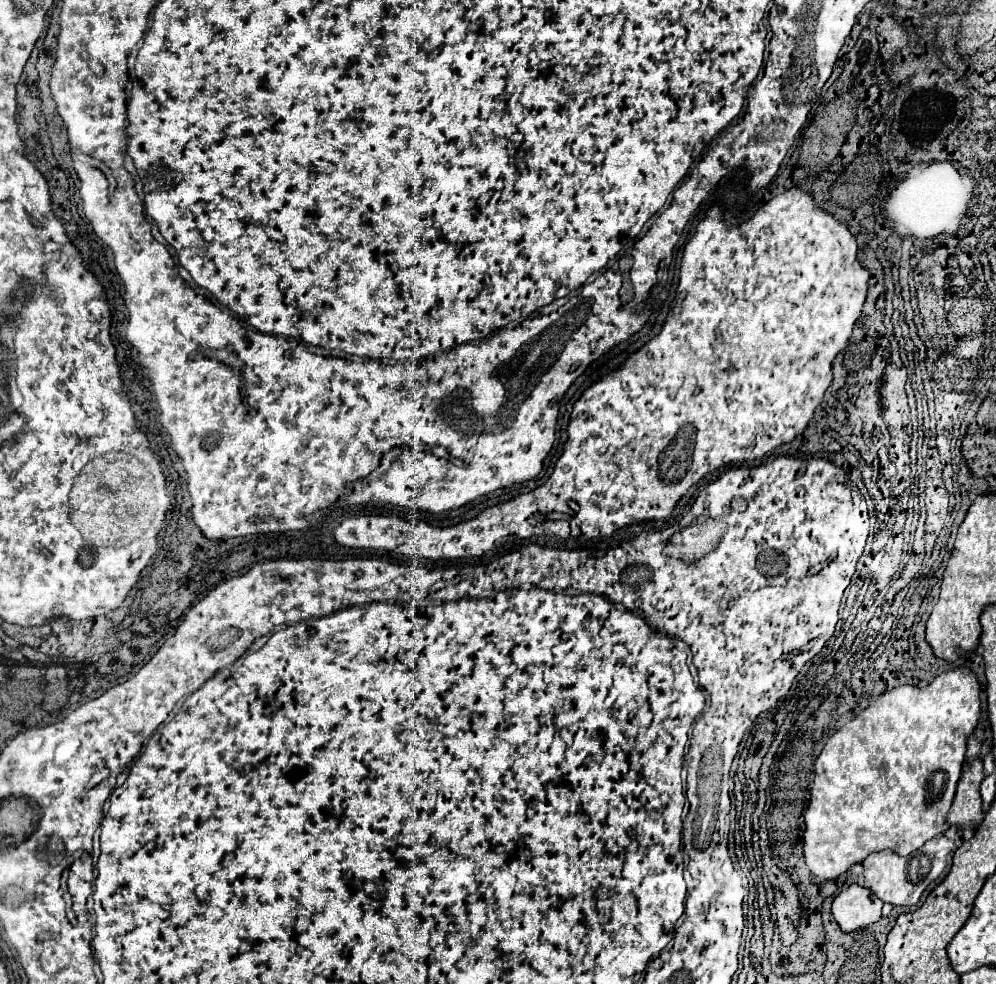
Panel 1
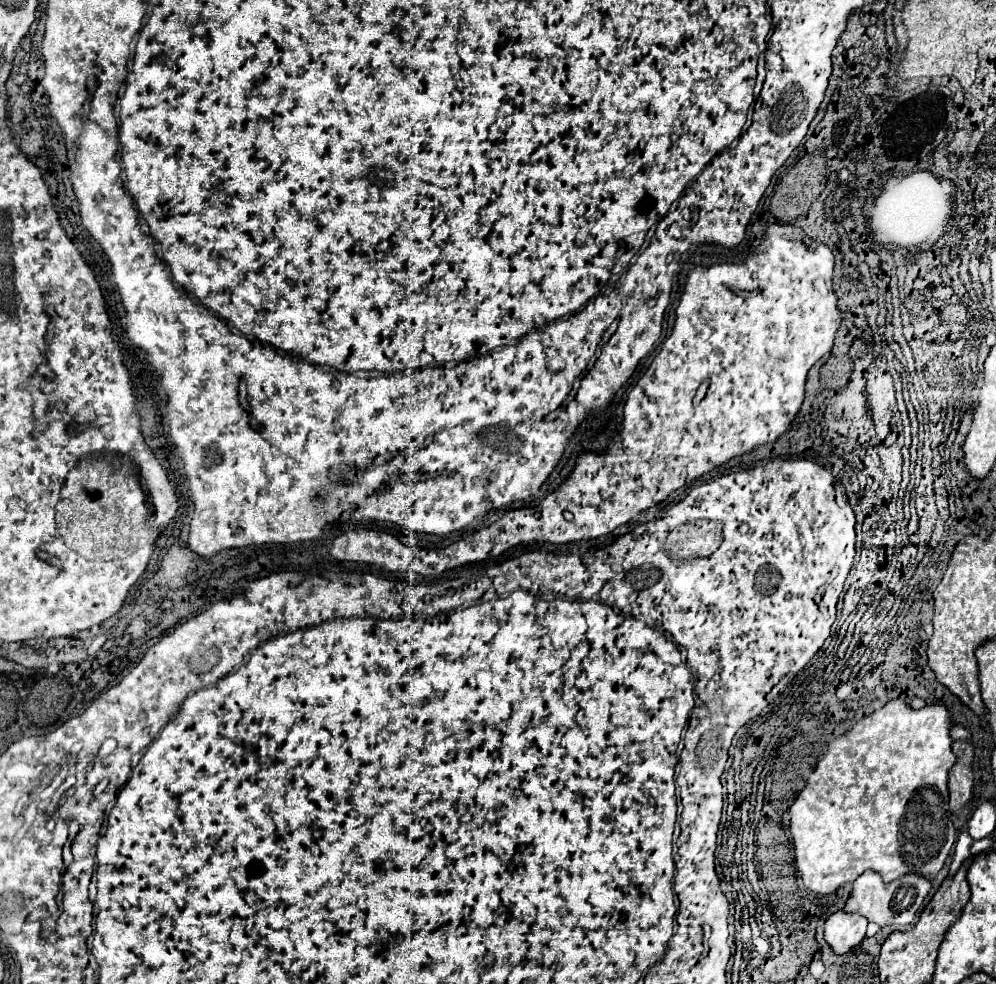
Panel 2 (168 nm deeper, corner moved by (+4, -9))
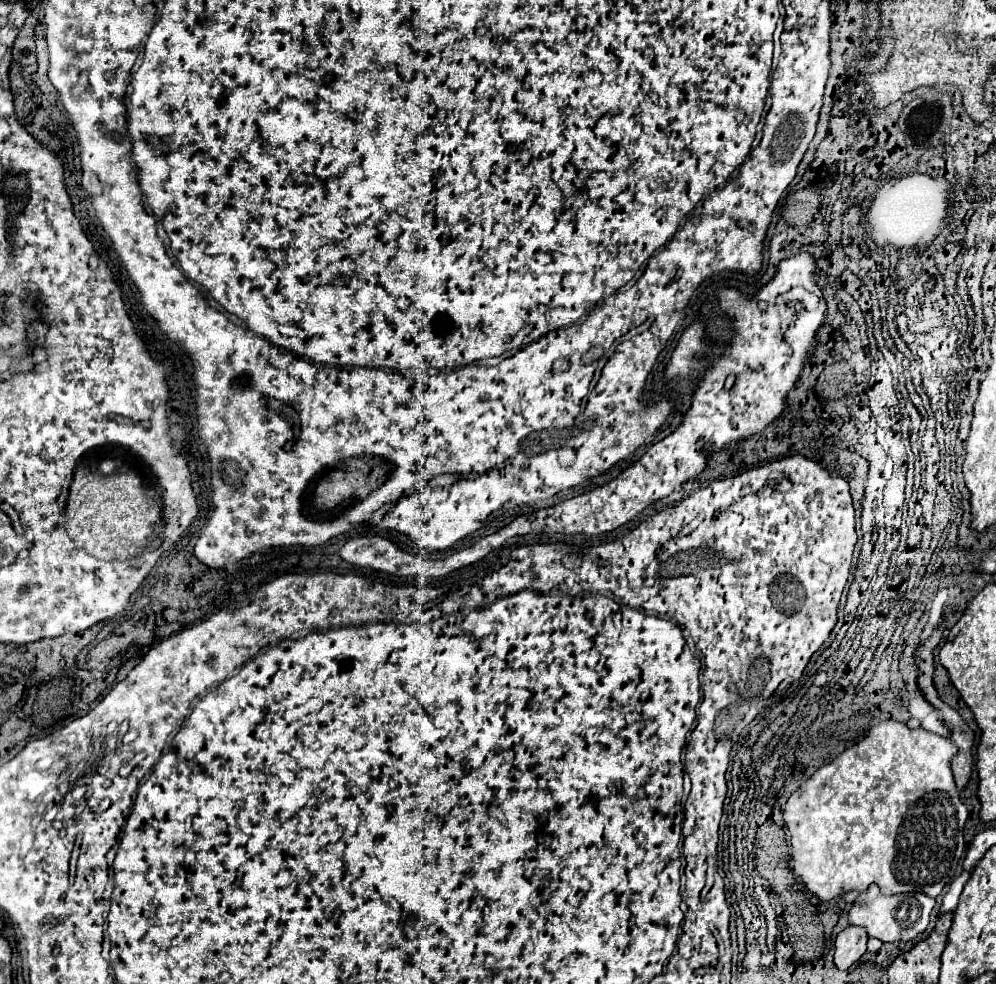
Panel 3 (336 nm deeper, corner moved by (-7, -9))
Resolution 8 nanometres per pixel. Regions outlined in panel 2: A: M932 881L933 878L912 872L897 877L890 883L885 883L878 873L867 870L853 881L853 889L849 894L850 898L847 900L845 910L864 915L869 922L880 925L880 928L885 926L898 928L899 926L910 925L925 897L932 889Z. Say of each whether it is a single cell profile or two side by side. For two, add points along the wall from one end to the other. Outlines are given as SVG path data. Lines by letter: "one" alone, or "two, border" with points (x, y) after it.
A: one

